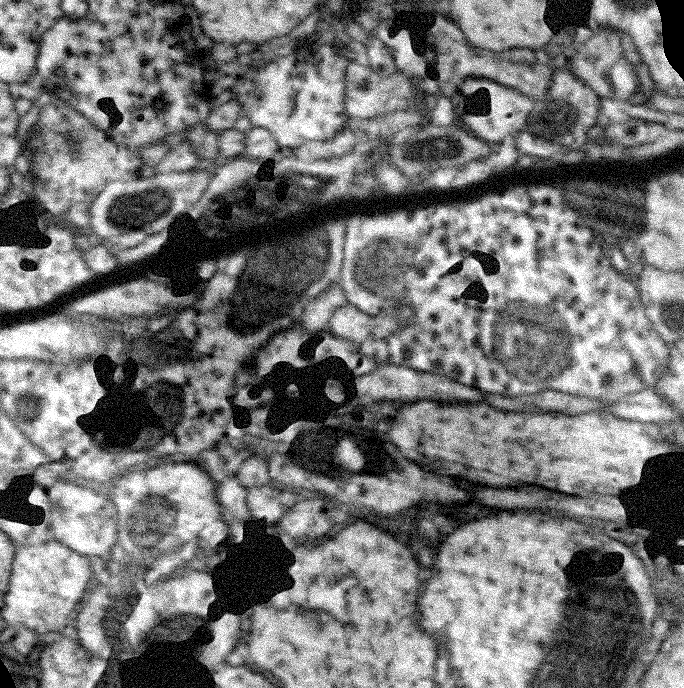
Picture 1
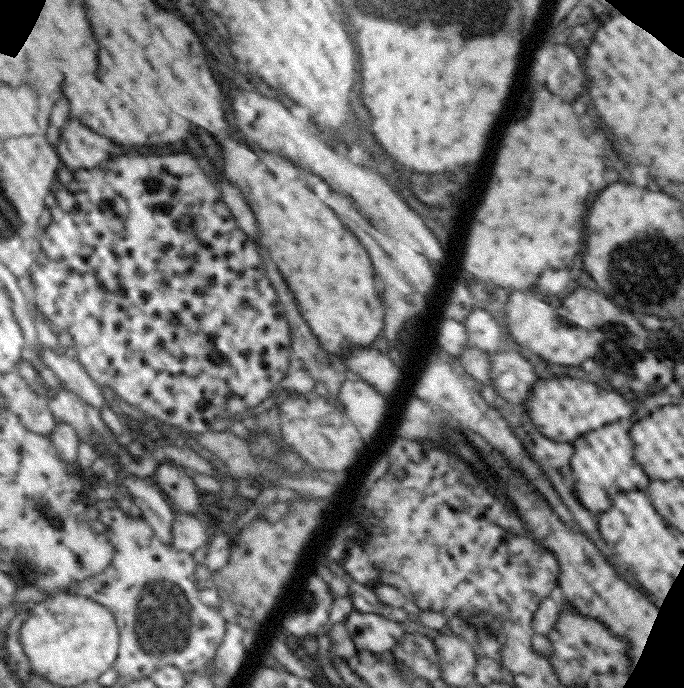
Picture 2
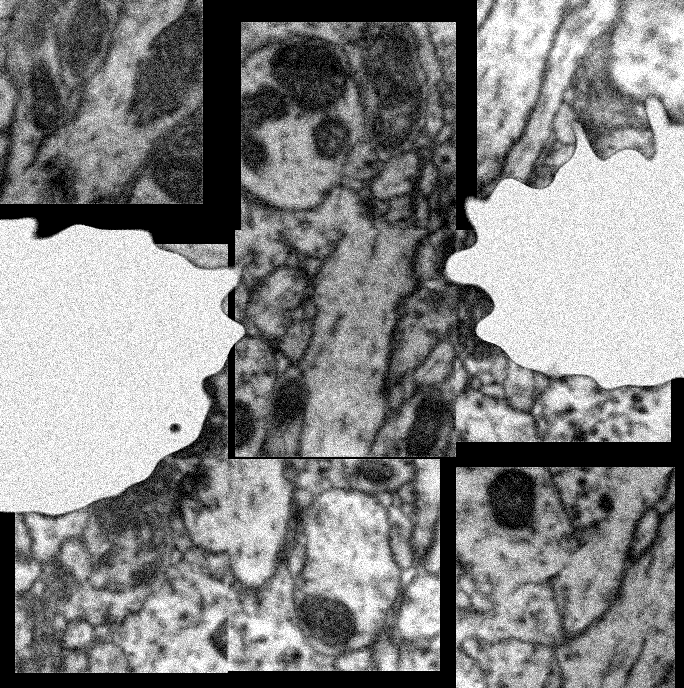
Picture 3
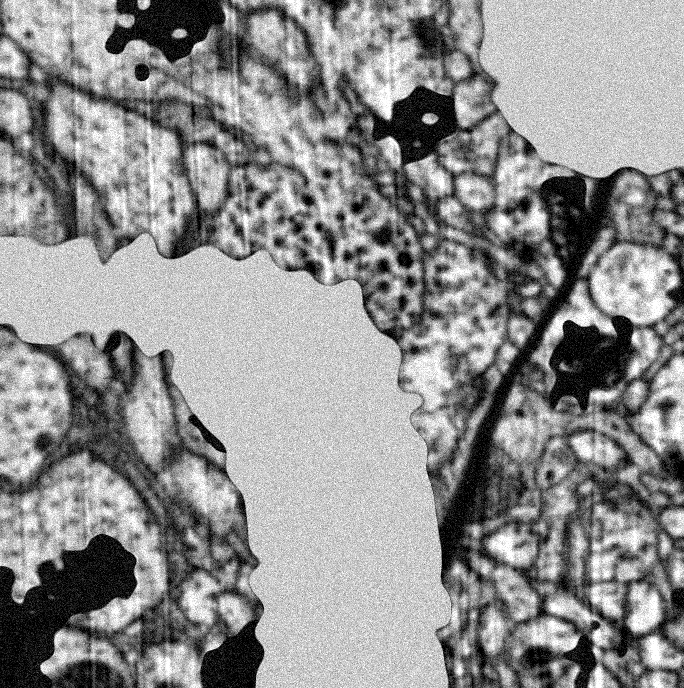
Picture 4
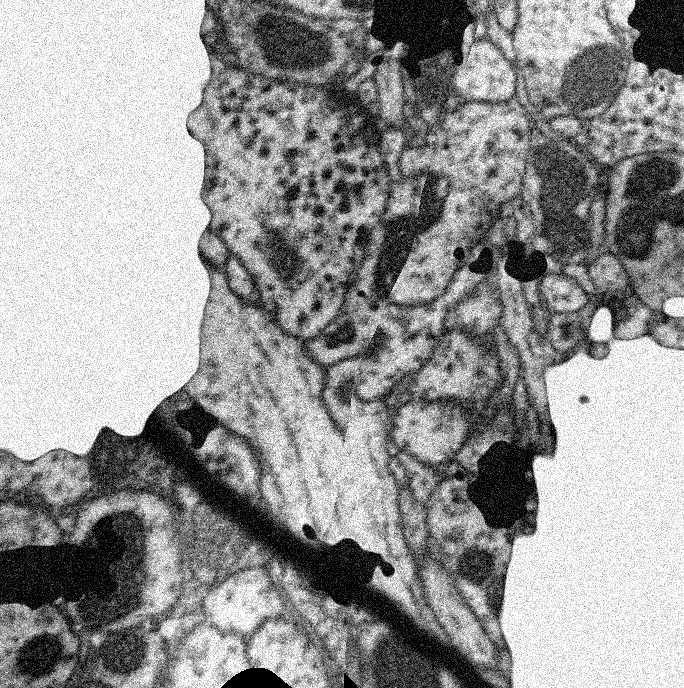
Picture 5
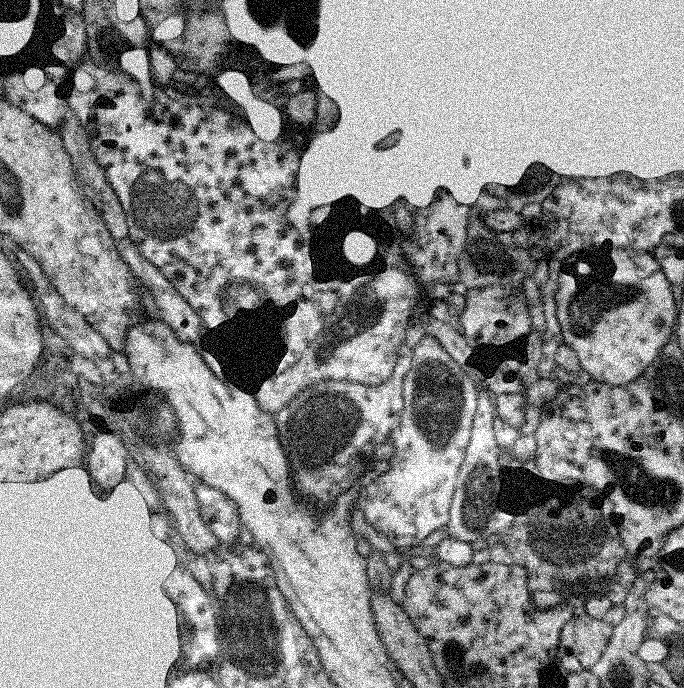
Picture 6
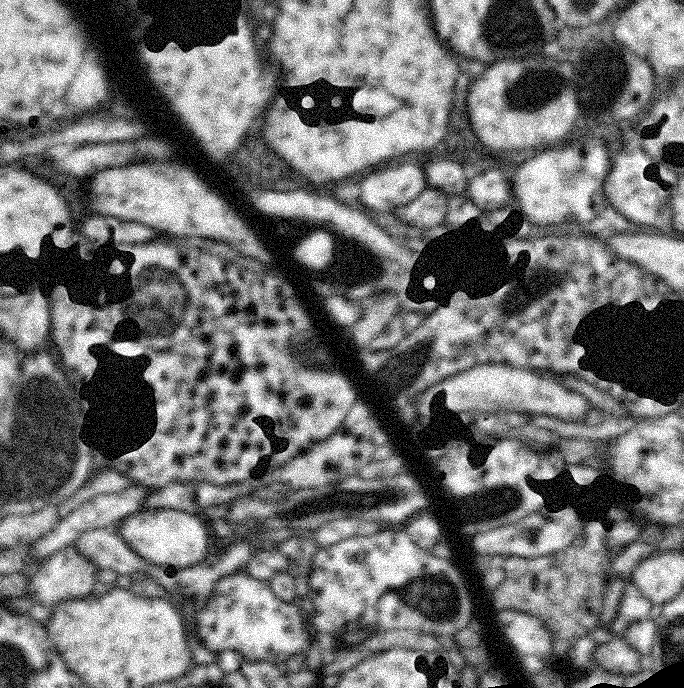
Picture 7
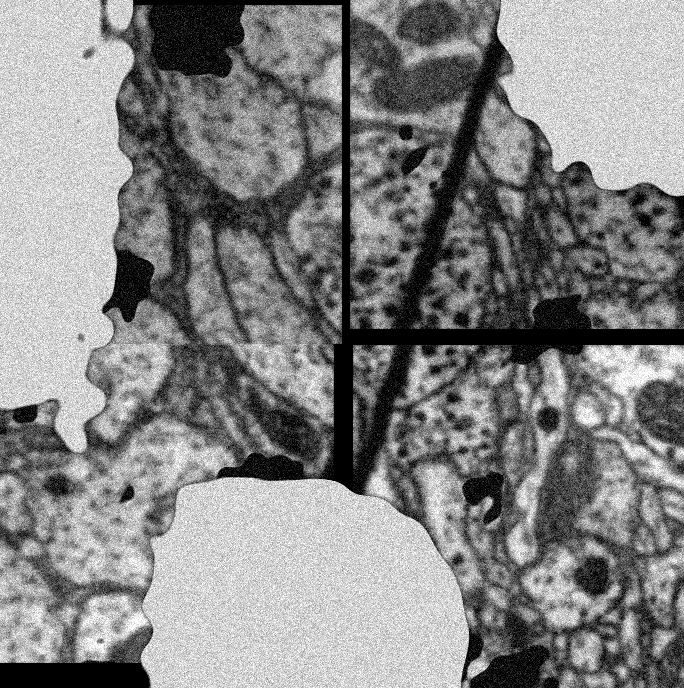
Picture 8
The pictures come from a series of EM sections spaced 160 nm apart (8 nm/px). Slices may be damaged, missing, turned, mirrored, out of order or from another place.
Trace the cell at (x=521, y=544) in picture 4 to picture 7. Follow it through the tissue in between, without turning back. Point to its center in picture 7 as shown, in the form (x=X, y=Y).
(x=468, y=492)

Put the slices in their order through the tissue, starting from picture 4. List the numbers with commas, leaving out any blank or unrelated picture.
4, 2, 8, 7, 1, 6, 5, 3

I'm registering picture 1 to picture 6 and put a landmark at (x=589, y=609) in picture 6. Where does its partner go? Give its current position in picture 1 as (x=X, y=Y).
(x=1, y=156)

